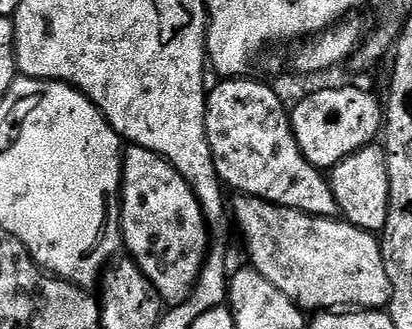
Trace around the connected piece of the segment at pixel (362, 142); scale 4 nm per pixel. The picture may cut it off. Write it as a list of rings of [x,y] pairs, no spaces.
[[[339,86],[336,90],[319,90],[303,98],[290,111],[291,127],[297,136],[297,144],[317,169],[327,172],[341,160],[363,146],[372,145],[380,137],[385,126],[385,110],[367,90],[355,86]]]

